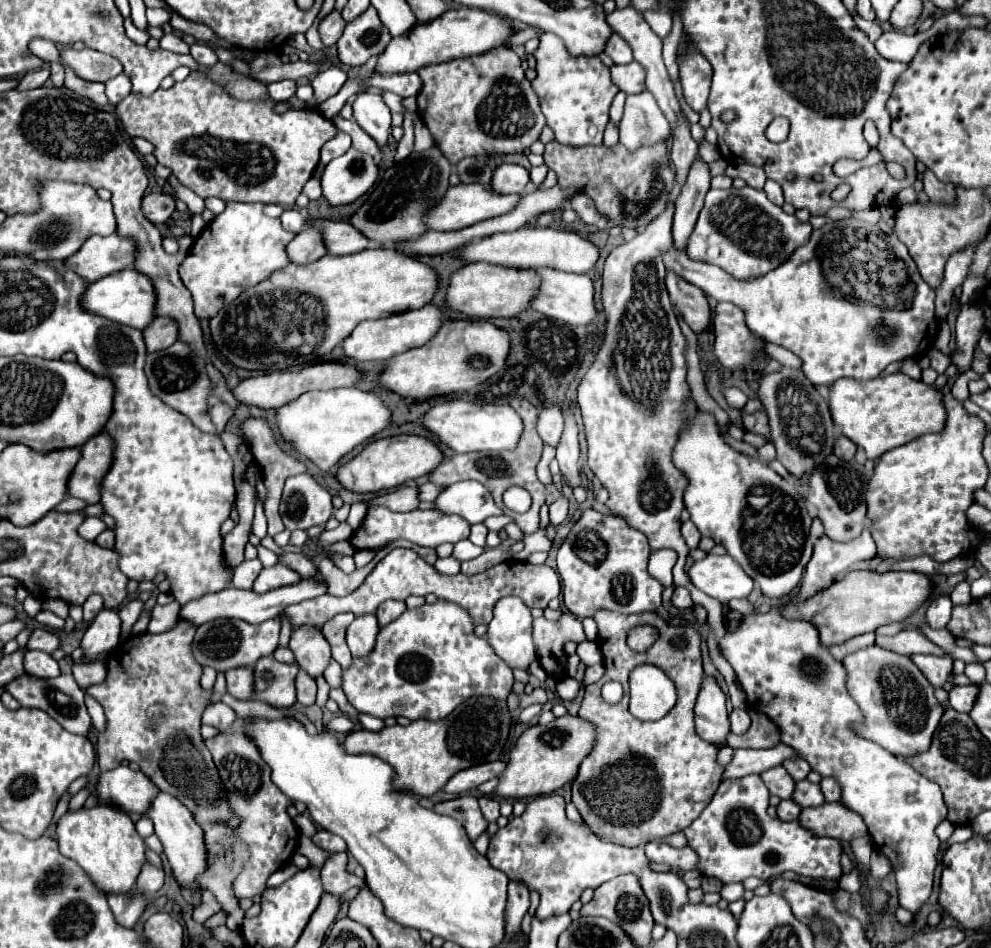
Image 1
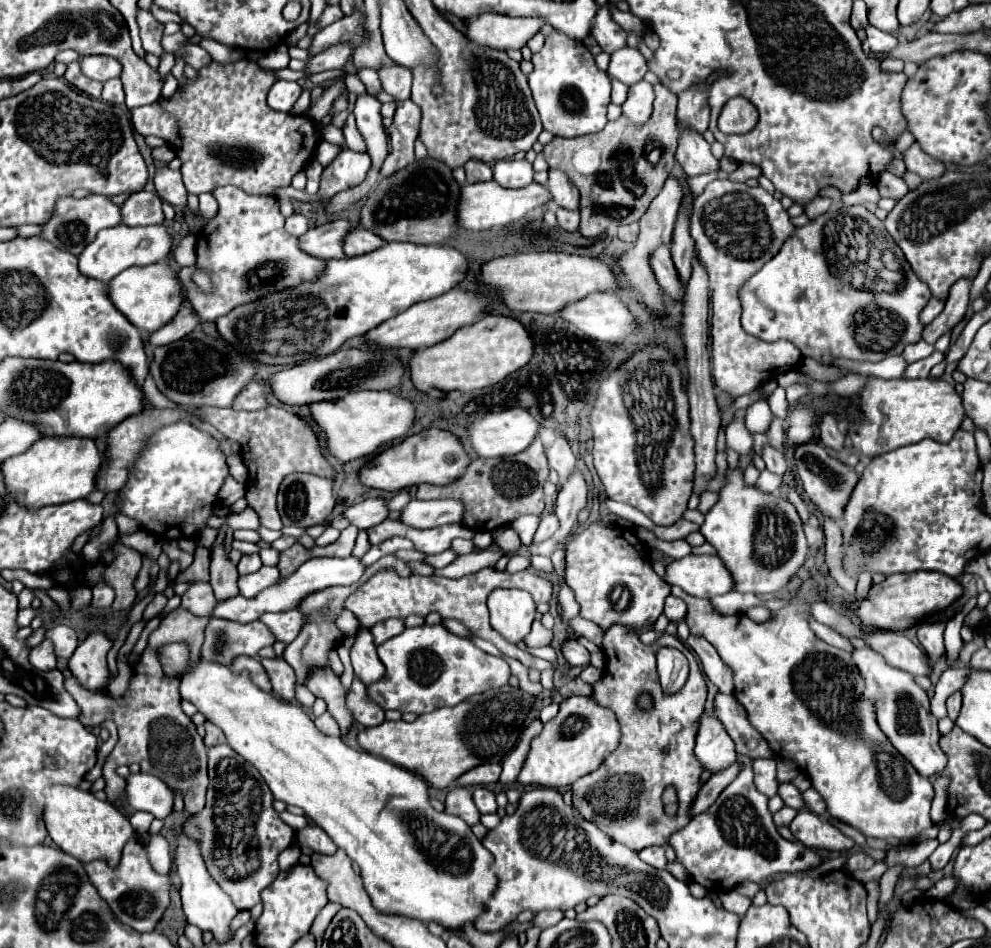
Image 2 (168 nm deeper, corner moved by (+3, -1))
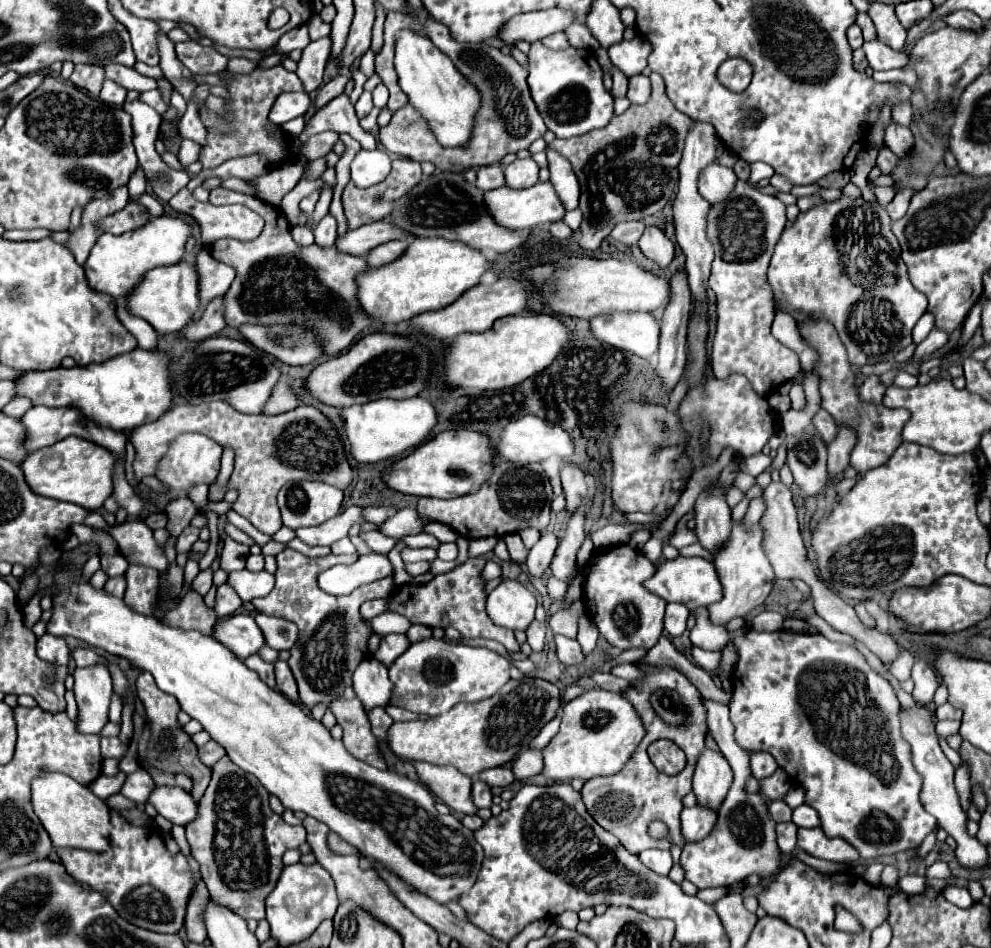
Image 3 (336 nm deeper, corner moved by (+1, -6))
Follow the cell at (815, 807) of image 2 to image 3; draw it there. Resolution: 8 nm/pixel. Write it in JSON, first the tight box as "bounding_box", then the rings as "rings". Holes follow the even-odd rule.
{"bounding_box":[793,805,819,829],"rings":[[[801,805],[801,807],[793,809],[793,823],[797,827],[807,827],[807,829],[819,827],[819,815],[809,805]]]}

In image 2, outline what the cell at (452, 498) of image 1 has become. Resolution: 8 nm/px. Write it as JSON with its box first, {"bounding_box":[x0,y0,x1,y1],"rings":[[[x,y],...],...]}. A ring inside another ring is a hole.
{"bounding_box":[401,498,465,528],"rings":[[[455,498],[447,500],[411,500],[403,508],[401,520],[415,528],[435,528],[451,522],[463,522],[465,504]]]}

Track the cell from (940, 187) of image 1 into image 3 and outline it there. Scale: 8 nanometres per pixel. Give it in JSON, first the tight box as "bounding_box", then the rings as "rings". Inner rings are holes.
{"bounding_box":[883,121,913,155],"rings":[[[893,121],[885,127],[885,137],[883,137],[885,145],[895,153],[895,155],[905,155],[911,151],[913,147],[913,135],[909,131],[909,127],[903,125],[895,125]]]}

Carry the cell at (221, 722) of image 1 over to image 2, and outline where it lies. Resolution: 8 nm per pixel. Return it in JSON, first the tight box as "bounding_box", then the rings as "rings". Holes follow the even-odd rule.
{"bounding_box":[203,722,225,746],"rings":[[[205,722],[203,726],[207,730],[207,736],[203,738],[205,746],[215,746],[215,744],[223,744],[225,742],[225,734],[221,734],[221,730],[217,726],[213,726],[211,722]]]}

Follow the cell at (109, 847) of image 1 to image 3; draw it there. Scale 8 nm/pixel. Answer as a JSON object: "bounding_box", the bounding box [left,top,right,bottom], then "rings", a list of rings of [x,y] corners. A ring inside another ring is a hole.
{"bounding_box":[33,771,109,851],"rings":[[[41,771],[33,783],[33,811],[41,819],[55,847],[77,847],[87,851],[107,851],[109,849],[109,807],[105,801],[95,797],[89,787],[77,783],[69,775],[57,771]]]}

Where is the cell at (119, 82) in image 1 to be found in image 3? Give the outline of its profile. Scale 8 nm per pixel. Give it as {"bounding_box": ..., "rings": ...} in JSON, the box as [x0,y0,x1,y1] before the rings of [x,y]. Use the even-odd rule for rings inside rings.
{"bounding_box":[99,79,127,107],"rings":[[[105,79],[103,83],[103,89],[101,89],[101,95],[99,95],[105,103],[111,103],[111,105],[117,105],[121,107],[125,103],[125,97],[127,97],[127,89],[117,85],[115,81],[111,79]]]}

